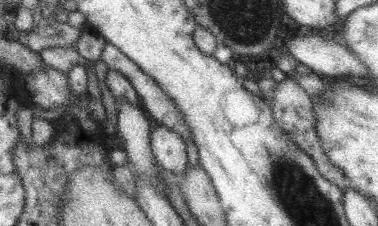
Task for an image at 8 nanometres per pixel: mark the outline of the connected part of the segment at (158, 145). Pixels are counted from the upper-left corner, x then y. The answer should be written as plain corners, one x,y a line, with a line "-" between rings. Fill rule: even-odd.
153,126
149,145
155,164
174,174
182,174
187,168
186,143
180,135
164,126

